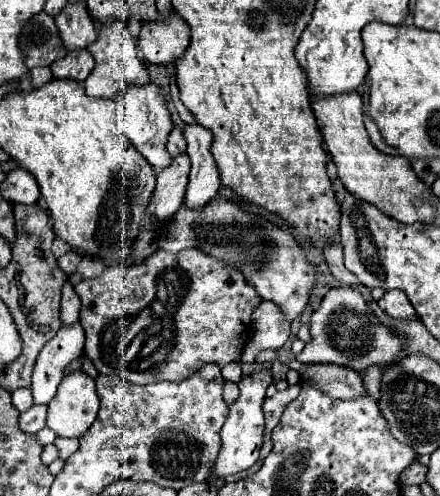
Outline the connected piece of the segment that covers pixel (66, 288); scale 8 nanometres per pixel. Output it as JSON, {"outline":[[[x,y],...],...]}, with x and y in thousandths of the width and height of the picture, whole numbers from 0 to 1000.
{"outline":[[[161,571],[143,575],[143,603],[139,603],[139,643],[143,651],[170,651],[180,643],[180,599],[166,587]]]}

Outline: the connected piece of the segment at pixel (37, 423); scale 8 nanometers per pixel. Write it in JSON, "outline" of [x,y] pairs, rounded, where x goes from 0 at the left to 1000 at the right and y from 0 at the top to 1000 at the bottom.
{"outline":[[[75,817],[66,829],[43,837],[43,865],[57,873],[84,873],[102,861],[107,817]]]}

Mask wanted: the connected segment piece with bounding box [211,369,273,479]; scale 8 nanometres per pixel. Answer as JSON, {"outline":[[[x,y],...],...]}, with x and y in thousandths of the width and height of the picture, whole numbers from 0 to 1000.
{"outline":[[[593,744],[575,756],[552,756],[548,768],[539,772],[543,780],[543,800],[520,817],[520,837],[516,849],[502,861],[502,909],[498,925],[489,929],[489,966],[511,962],[511,958],[534,958],[543,950],[566,946],[584,925],[589,925],[589,905],[598,897],[598,808],[602,808],[602,784],[620,772],[620,752],[616,744]]]}

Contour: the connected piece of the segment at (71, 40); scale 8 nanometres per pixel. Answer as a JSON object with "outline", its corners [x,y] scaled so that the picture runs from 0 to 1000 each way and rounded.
{"outline":[[[152,2],[143,22],[125,30],[125,46],[148,99],[193,99],[220,79],[216,38],[189,2]]]}

